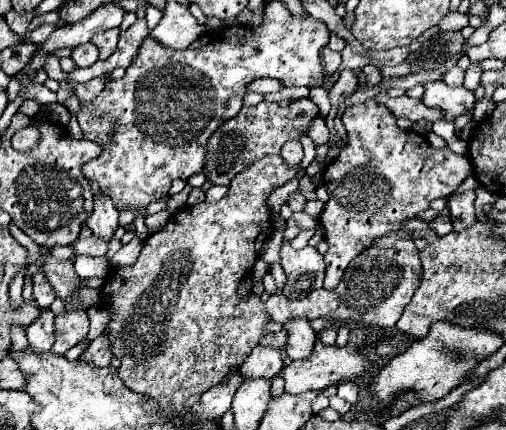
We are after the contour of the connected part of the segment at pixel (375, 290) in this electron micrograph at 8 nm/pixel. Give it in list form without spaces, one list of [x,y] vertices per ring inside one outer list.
[[[411,239],[397,241],[391,249],[365,249],[347,267],[343,281],[335,289],[317,289],[305,299],[289,301],[285,295],[272,295],[265,303],[273,321],[287,321],[293,317],[306,317],[309,321],[317,317],[329,317],[349,325],[367,325],[375,329],[393,329],[401,317],[405,305],[409,305],[415,289],[419,287],[421,259]]]

